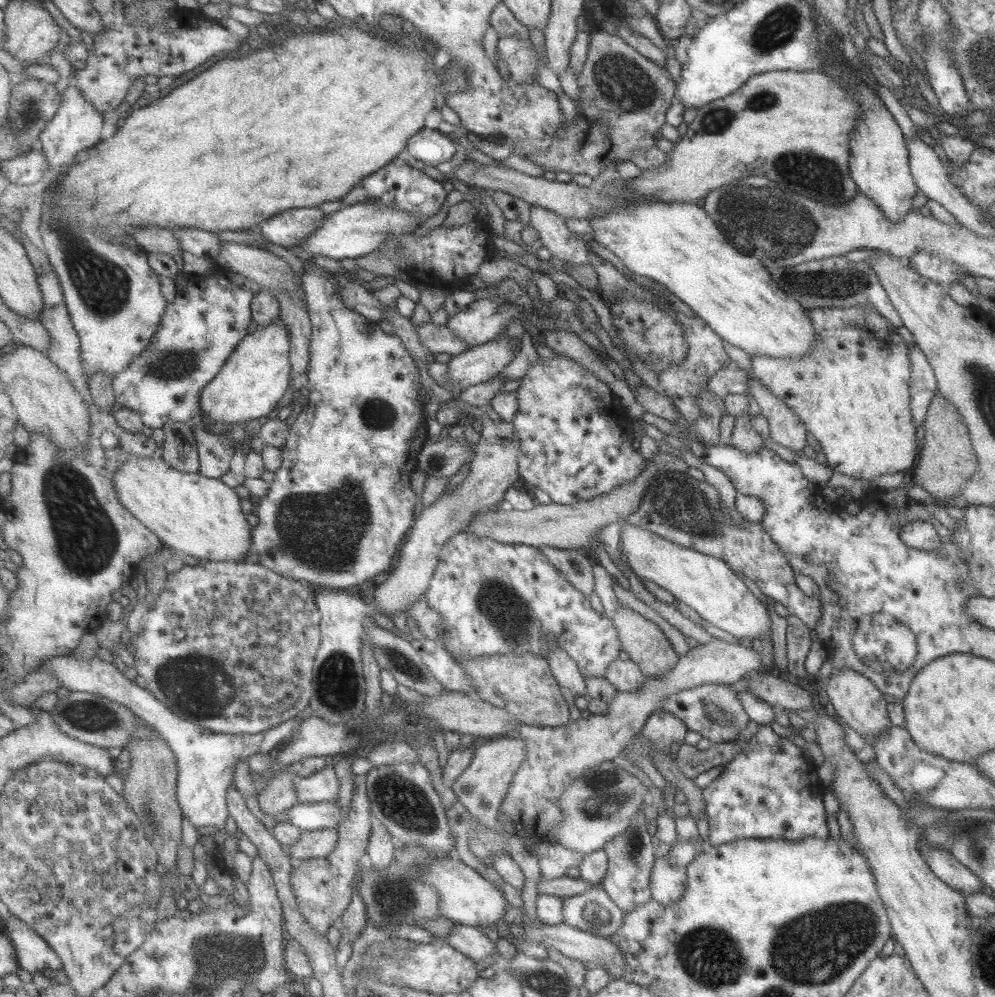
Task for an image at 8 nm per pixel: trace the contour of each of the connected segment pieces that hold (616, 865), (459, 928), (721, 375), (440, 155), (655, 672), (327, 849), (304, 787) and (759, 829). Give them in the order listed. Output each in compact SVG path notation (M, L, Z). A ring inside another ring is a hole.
M643 807L641 812L637 812L636 816L632 817L628 830L623 831L616 839L609 840L602 849L608 858L608 872L601 879L600 886L623 913L631 912L651 899L649 877L656 860L655 842L647 833L646 819L643 817L642 809Z
M456 923L453 933L446 939L453 945L453 948L460 949L465 956L476 962L485 960L493 951L497 952L495 942L491 941L481 927Z
M728 360L725 366L708 379L706 386L713 394L723 398L727 394L744 394L749 382L748 373L733 360Z
M425 128L408 140L405 155L413 156L415 160L435 167L441 162L453 160L457 152L459 152L457 140L451 140L449 136L445 136L438 130Z
M621 605L617 611L613 611L609 618L616 626L624 652L626 652L629 658L637 664L643 676L657 677L663 675L663 673L667 673L667 671L675 667L679 655L673 651L671 643L669 643L669 640L667 640L655 623L645 619L639 613L629 609L629 607L625 605Z
M335 829L303 831L301 840L290 848L292 859L299 862L329 857L338 846L340 840L338 833Z
M335 766L326 767L322 772L309 777L298 776L296 792L300 803L337 802L340 798L341 784Z
M769 725L760 726L728 763L717 780L701 790L709 823L709 846L739 839L827 839L828 828L822 802L822 787L813 765L799 747L779 737Z

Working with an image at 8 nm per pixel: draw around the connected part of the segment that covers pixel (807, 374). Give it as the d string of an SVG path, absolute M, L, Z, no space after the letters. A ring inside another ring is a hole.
M866 306L813 308L807 309L806 315L814 329L816 342L812 349L798 360L750 356L752 376L798 416L805 431L817 439L832 470L869 482L879 475L904 472L914 466L918 453L909 408L909 351L896 328Z

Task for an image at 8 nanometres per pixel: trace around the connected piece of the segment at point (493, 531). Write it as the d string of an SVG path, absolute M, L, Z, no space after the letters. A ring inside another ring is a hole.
M658 449L657 454L645 461L647 464L641 468L640 474L634 480L611 492L571 505L551 502L547 505L538 504L533 510L528 511L516 509L504 511L497 508L485 513L477 513L465 531L473 536L493 538L505 544L529 544L535 548L551 545L564 549L578 549L588 555L597 546L596 541L601 527L609 523L615 524L616 527L618 521L626 520L637 510L645 494L645 487L649 487L649 479L653 479L657 471L669 469L669 471L685 472L688 467L681 457L670 450L663 452Z

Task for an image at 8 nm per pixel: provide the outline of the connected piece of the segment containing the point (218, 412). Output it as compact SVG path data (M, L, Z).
M282 316L267 327L258 326L240 347L233 352L226 366L219 372L201 397L203 412L215 422L235 424L267 416L287 394L292 377L292 340Z

